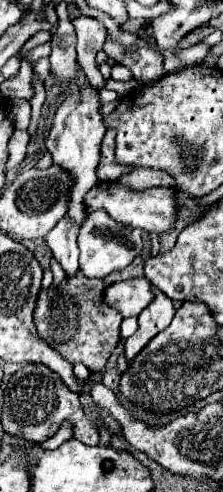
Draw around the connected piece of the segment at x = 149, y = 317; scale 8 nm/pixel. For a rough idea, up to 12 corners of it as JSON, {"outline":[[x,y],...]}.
{"outline":[[155,285],[141,311],[139,329],[125,339],[129,361],[151,337],[169,327],[173,301]]}

